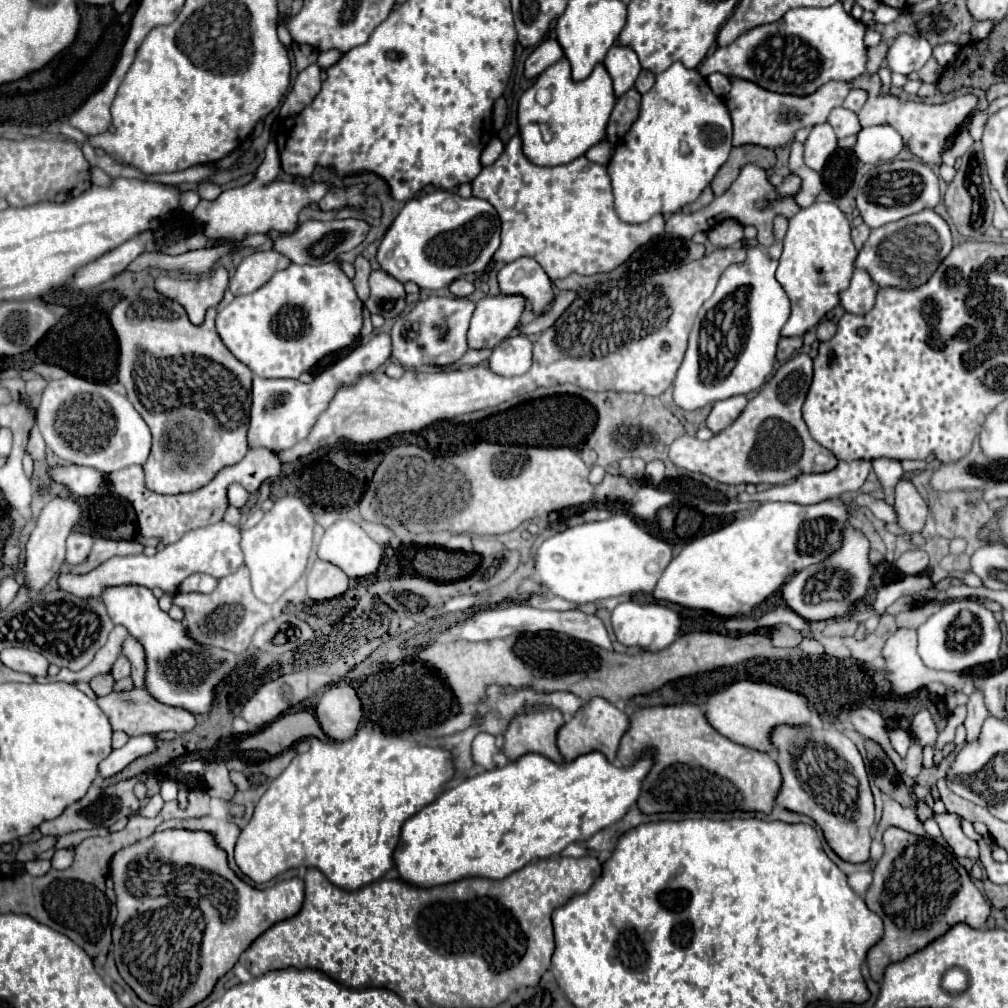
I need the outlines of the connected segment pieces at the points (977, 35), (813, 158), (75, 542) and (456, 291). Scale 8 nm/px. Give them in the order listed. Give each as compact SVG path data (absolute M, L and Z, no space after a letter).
M989 20L975 24L975 26L971 28L971 36L973 36L973 40L977 42L977 40L983 40L983 38L987 38L987 36L991 34L991 30L993 30L993 24L995 24L995 22L989 22Z
M825 122L813 126L813 130L805 140L805 164L811 170L821 172L835 148L837 148L837 136L829 124Z
M73 532L67 538L67 564L75 566L75 564L83 562L87 558L87 552L91 552L91 544L93 544L91 536Z
M457 278L449 284L449 290L453 296L459 296L459 298L467 298L475 288L473 288L473 282L465 280L465 278Z

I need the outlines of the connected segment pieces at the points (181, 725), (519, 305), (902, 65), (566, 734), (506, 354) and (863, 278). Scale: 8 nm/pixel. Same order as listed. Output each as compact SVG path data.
M133 688L131 692L111 692L109 696L97 698L99 708L109 718L113 730L121 730L127 736L139 736L139 734L159 734L163 730L173 730L177 734L189 732L195 726L195 716L187 710L167 706L159 700L155 700L147 690Z
M521 294L485 296L471 318L469 348L495 348L517 324L527 300Z
M901 34L895 38L887 52L887 66L891 72L899 72L909 76L911 72L917 72L929 58L931 58L931 44L927 40Z
M591 698L579 708L557 732L557 748L565 760L571 760L571 756L579 756L579 752L587 752L587 748L599 748L607 756L607 760L615 760L619 736L623 736L623 728L627 728L627 714L607 702L605 698Z
M515 336L499 344L489 358L489 368L501 376L525 374L531 368L531 342L527 336Z
M855 270L851 284L847 290L839 292L841 298L841 306L851 312L851 314L867 314L873 304L875 304L875 296L879 292L879 286L873 282L873 278L869 276L867 270Z

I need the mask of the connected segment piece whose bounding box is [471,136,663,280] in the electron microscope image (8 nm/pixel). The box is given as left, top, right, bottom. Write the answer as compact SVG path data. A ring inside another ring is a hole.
M513 136L503 154L495 160L495 164L485 166L481 174L471 182L473 196L489 200L499 218L501 218L501 246L497 248L493 260L499 264L513 262L521 256L535 258L551 280L565 278L571 272L577 274L597 274L597 272L611 272L621 266L639 246L647 244L653 236L663 232L663 216L657 214L643 224L625 224L613 210L613 194L611 194L611 180L607 174L607 166L589 162L585 156L561 164L561 166L537 166L529 162L521 150L521 138Z

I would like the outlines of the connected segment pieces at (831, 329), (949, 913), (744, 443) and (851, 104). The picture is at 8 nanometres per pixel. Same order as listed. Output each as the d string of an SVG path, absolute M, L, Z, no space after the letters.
M821 320L817 324L817 338L823 342L823 340L831 340L831 336L835 336L837 332L837 324L831 322L831 320Z
M891 826L883 832L883 848L883 856L873 868L873 882L865 894L865 904L885 926L883 938L867 952L867 968L875 982L881 982L891 962L899 962L925 948L959 922L981 928L991 912L991 906L971 882L967 870L947 848L931 838Z
M807 354L793 356L775 372L759 394L747 402L739 418L711 440L703 442L695 436L679 436L669 448L671 462L685 470L699 470L721 484L783 484L799 474L833 470L837 466L835 456L811 438L801 418L801 406L811 376L811 358Z
M853 88L853 90L849 92L849 96L845 98L843 106L845 106L845 108L851 108L853 112L859 112L861 106L865 104L865 100L867 100L867 92L861 90L861 88Z

